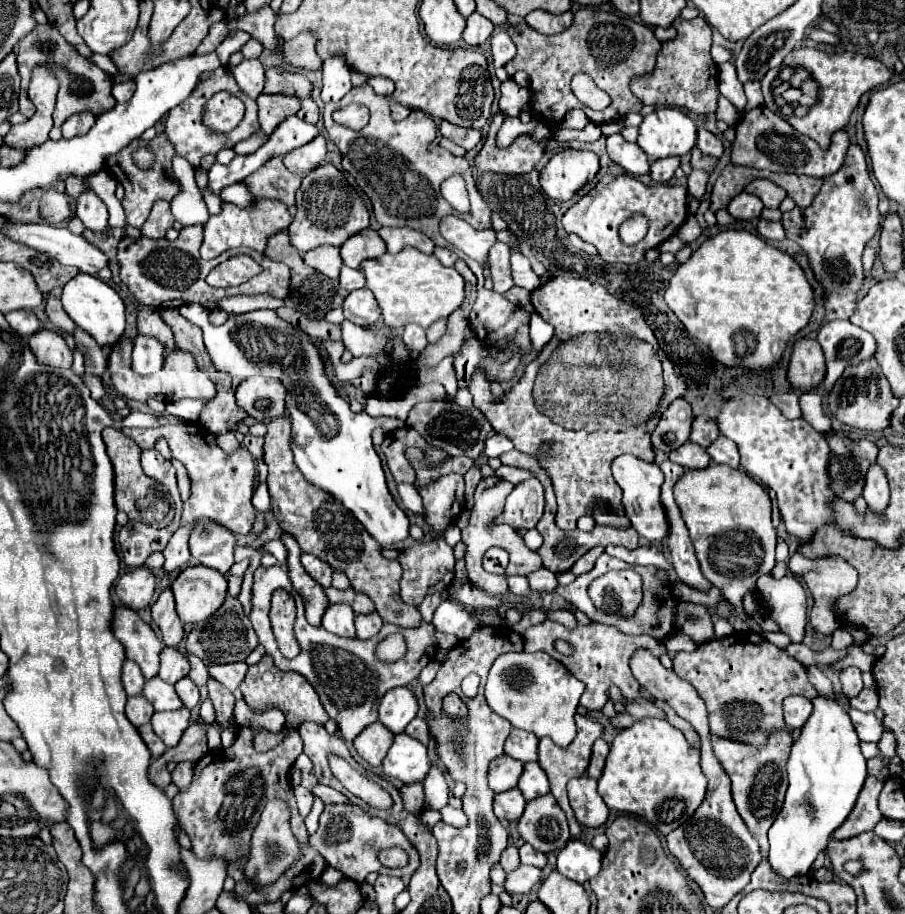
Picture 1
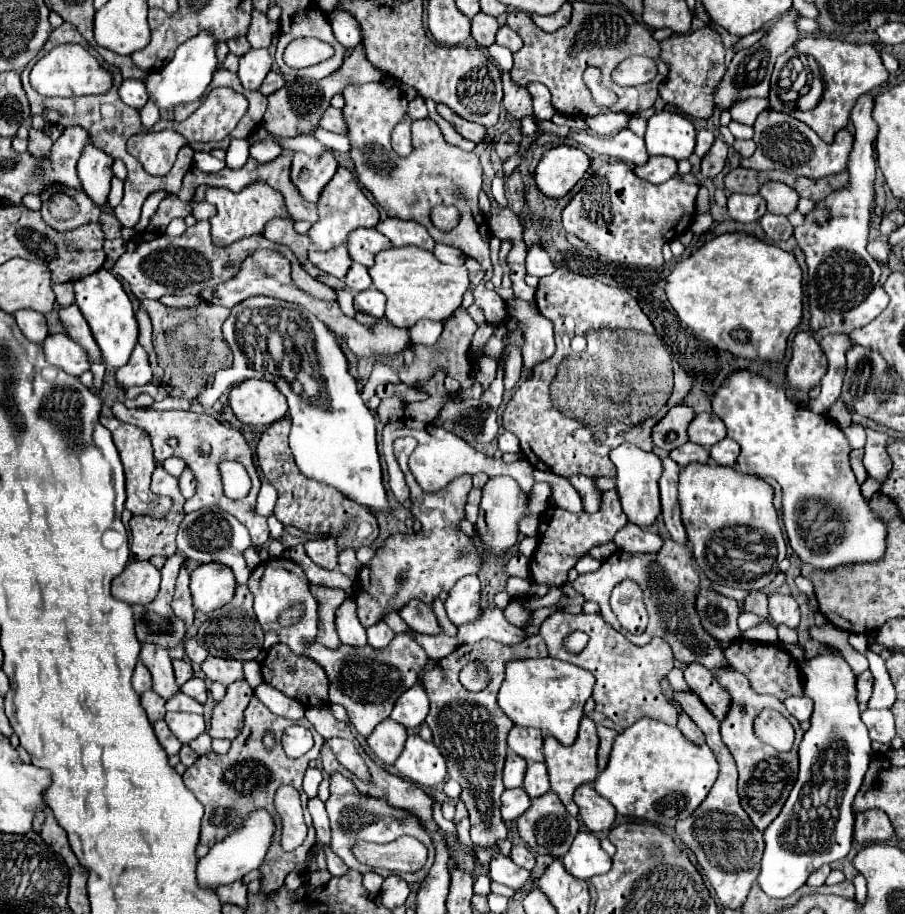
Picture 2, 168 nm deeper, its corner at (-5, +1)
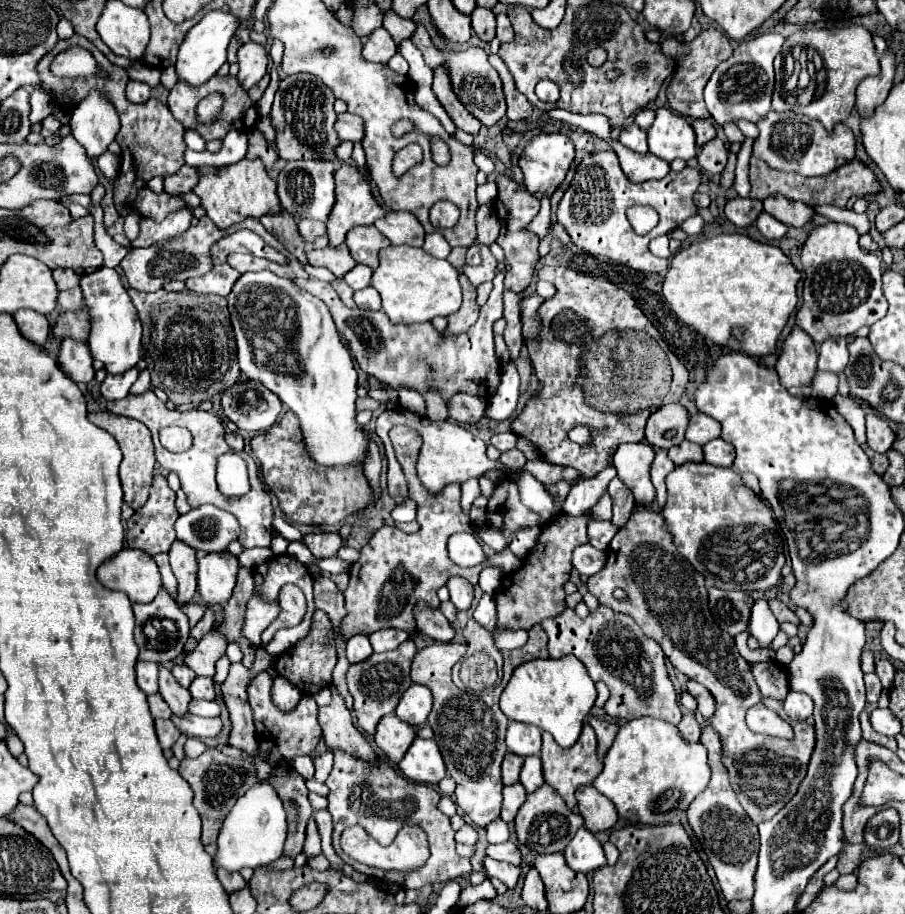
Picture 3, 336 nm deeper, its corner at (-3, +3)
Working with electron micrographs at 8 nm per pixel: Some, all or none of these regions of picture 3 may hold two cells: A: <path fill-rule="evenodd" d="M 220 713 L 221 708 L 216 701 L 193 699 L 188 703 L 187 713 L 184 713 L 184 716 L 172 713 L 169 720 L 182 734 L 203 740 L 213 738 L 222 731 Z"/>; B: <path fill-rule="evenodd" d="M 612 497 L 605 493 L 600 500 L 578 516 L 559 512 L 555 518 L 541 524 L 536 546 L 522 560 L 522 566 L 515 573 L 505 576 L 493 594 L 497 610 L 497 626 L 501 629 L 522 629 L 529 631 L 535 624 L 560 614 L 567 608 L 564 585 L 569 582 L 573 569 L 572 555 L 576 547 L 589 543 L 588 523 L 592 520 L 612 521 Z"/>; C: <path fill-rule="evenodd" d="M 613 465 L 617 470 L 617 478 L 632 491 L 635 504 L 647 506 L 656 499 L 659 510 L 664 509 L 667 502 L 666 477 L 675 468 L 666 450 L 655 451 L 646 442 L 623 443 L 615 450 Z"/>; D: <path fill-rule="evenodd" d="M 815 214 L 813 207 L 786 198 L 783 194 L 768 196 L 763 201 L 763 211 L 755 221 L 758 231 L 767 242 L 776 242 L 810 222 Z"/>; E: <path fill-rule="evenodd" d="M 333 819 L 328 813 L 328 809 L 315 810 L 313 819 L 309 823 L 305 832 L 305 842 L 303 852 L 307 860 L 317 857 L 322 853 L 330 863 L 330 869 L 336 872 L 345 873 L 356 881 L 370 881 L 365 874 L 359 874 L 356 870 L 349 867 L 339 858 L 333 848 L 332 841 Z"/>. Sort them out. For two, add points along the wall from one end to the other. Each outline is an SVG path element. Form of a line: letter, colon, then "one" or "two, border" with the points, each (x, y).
A: two, border (187, 713), (203, 716), (218, 717)
B: one
C: two, border (656, 451), (650, 464), (650, 480), (654, 488), (655, 498)
D: two, border (763, 211), (771, 213), (791, 228)
E: two, border (313, 818), (320, 837), (321, 852)

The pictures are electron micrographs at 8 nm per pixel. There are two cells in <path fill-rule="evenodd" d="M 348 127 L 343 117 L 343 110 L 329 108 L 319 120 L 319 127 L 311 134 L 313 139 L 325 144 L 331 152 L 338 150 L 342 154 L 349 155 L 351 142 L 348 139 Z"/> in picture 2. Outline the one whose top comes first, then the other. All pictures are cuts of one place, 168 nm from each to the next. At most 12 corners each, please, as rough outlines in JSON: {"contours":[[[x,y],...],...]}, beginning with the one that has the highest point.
{"contours":[[[329,108],[319,127],[333,134],[347,136],[343,110]],[[318,127],[311,136],[331,152],[349,155],[348,136],[330,133]]]}

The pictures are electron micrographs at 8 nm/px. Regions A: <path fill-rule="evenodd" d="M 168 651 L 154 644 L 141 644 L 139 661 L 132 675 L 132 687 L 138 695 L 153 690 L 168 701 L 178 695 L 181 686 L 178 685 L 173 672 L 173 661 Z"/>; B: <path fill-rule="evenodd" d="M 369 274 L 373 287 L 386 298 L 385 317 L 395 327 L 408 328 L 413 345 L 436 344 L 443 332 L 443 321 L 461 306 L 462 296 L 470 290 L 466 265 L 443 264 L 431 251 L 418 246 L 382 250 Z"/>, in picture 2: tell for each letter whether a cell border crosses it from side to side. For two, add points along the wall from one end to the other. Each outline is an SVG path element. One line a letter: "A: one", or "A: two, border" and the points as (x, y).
A: two, border (139, 661), (150, 672), (153, 689)
B: two, border (442, 321), (421, 318), (409, 329)

